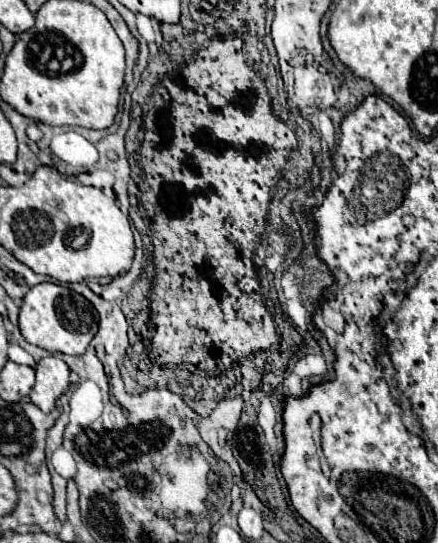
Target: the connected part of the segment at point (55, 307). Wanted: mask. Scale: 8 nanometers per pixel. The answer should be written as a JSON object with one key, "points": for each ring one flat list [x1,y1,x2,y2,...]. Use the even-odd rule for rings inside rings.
{"points":[[39,283,31,287,23,297,19,327,21,327,21,335,29,343,43,347,49,353,83,355,87,345,97,333,99,315,95,315,95,307,83,295,57,283]]}

